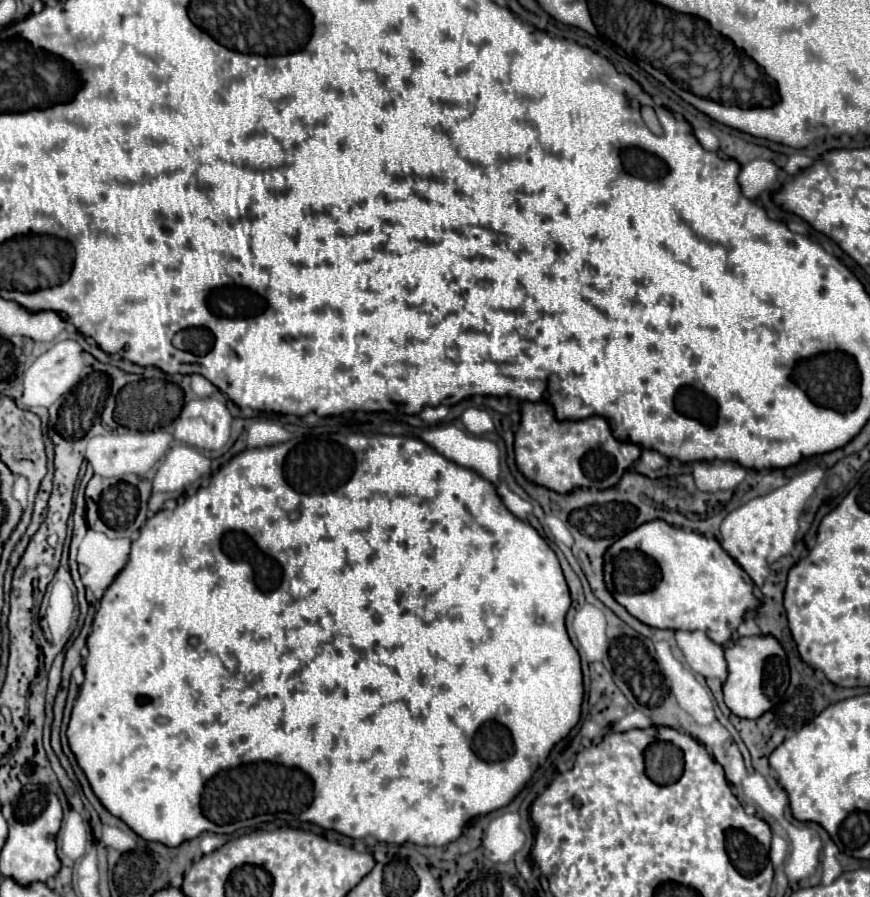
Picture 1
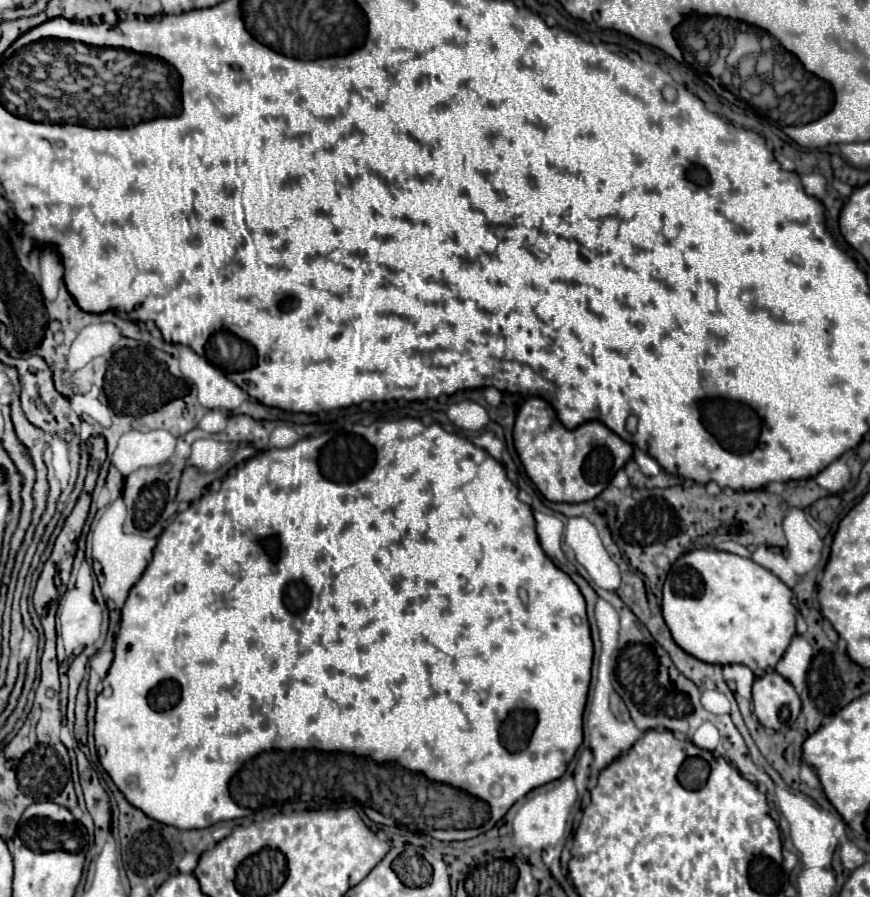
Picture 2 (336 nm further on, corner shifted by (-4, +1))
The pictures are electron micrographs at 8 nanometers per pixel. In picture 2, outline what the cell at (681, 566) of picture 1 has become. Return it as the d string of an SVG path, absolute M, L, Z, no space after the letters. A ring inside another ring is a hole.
M689 551L679 557L677 579L671 581L673 595L663 595L663 617L679 647L691 657L711 665L743 663L755 675L763 675L767 669L775 669L777 661L787 651L797 629L797 609L791 603L793 591L769 569L755 561L729 553L729 551Z

